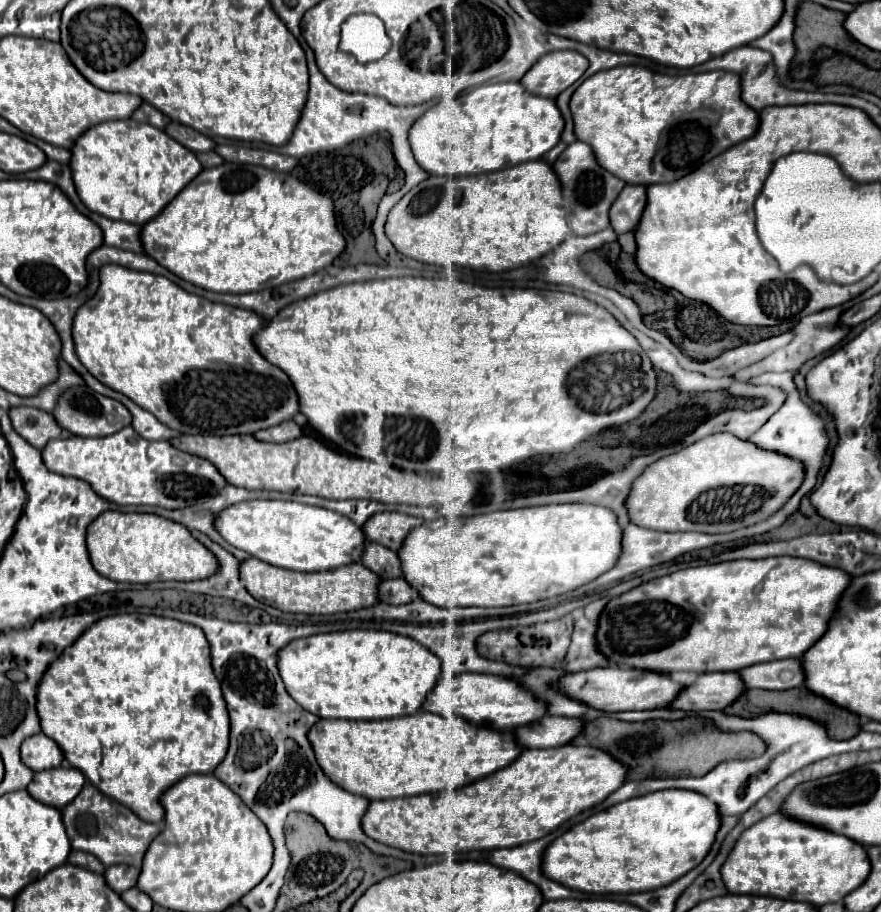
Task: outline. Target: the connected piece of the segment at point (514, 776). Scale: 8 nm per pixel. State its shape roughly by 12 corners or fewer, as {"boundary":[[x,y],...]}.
{"boundary":[[527,749],[463,789],[371,801],[419,855],[517,847],[603,803],[627,767]]}

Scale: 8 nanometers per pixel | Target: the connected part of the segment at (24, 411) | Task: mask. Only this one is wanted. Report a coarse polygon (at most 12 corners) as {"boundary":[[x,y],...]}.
{"boundary":[[13,407],[15,431],[39,451],[59,439],[55,417],[35,407]]}

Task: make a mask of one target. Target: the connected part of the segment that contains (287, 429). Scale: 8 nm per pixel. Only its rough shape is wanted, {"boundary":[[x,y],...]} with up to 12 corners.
{"boundary":[[285,421],[255,433],[259,441],[285,443],[303,437],[303,427]]}

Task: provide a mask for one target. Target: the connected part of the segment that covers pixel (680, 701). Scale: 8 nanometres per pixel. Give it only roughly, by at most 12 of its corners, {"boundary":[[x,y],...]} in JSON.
{"boundary":[[705,673],[671,707],[725,709],[745,687],[739,673]]}

